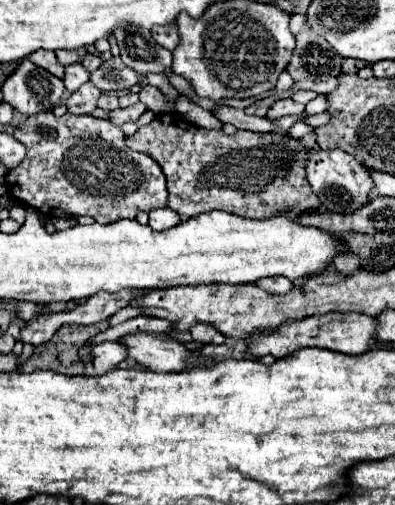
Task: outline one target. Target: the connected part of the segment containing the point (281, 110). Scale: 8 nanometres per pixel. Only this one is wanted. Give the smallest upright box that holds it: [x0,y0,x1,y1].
[268,100,304,118]

